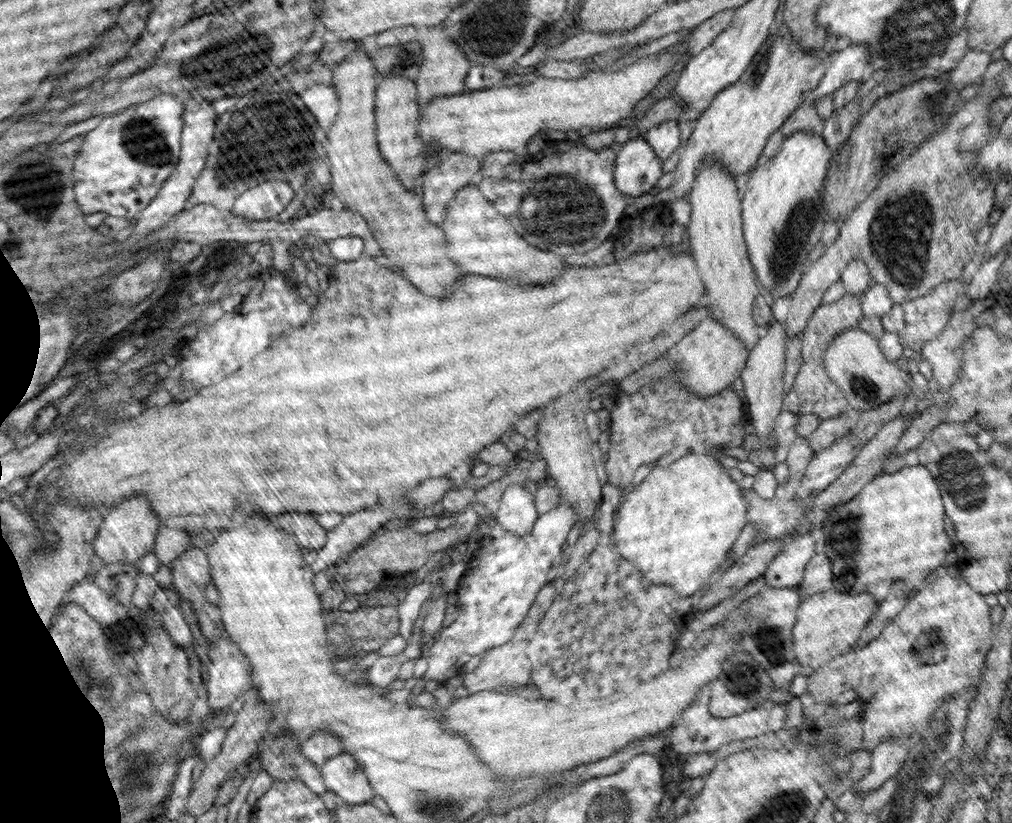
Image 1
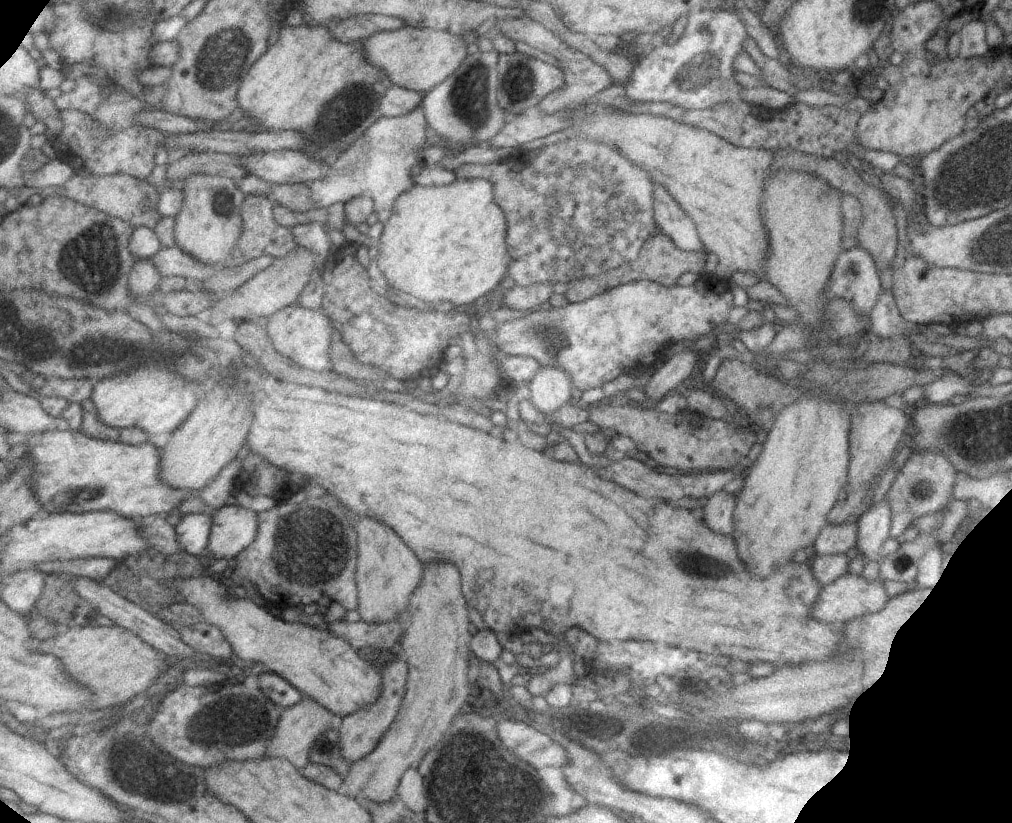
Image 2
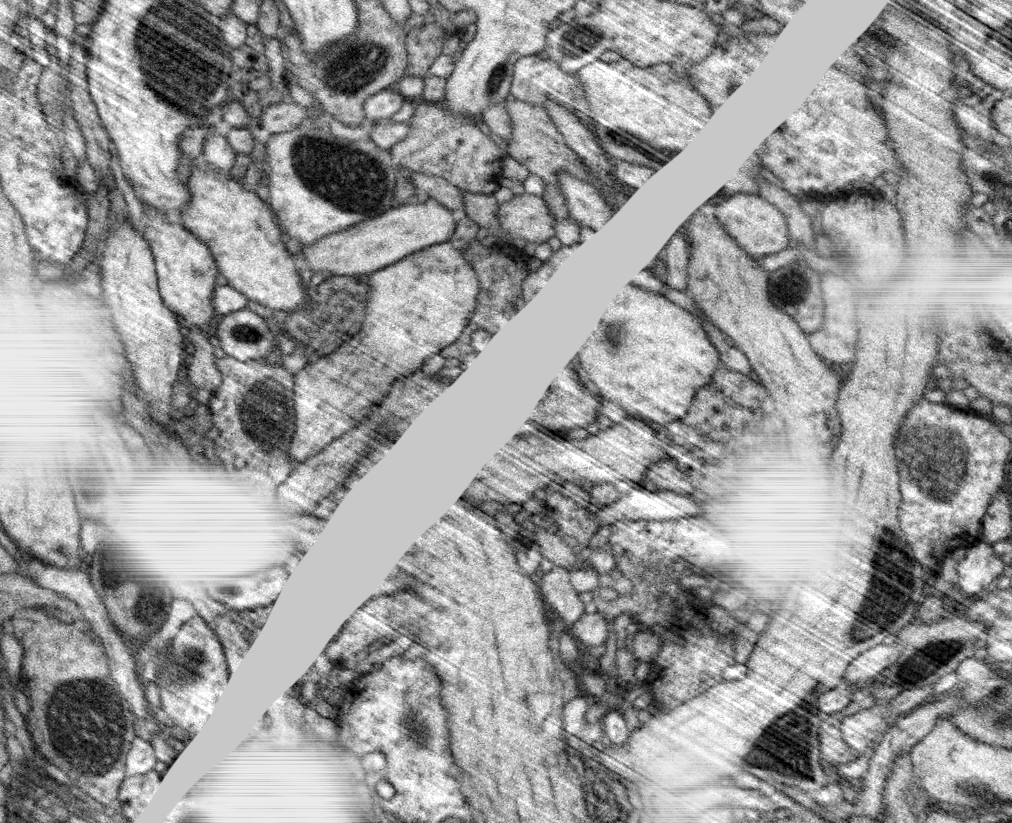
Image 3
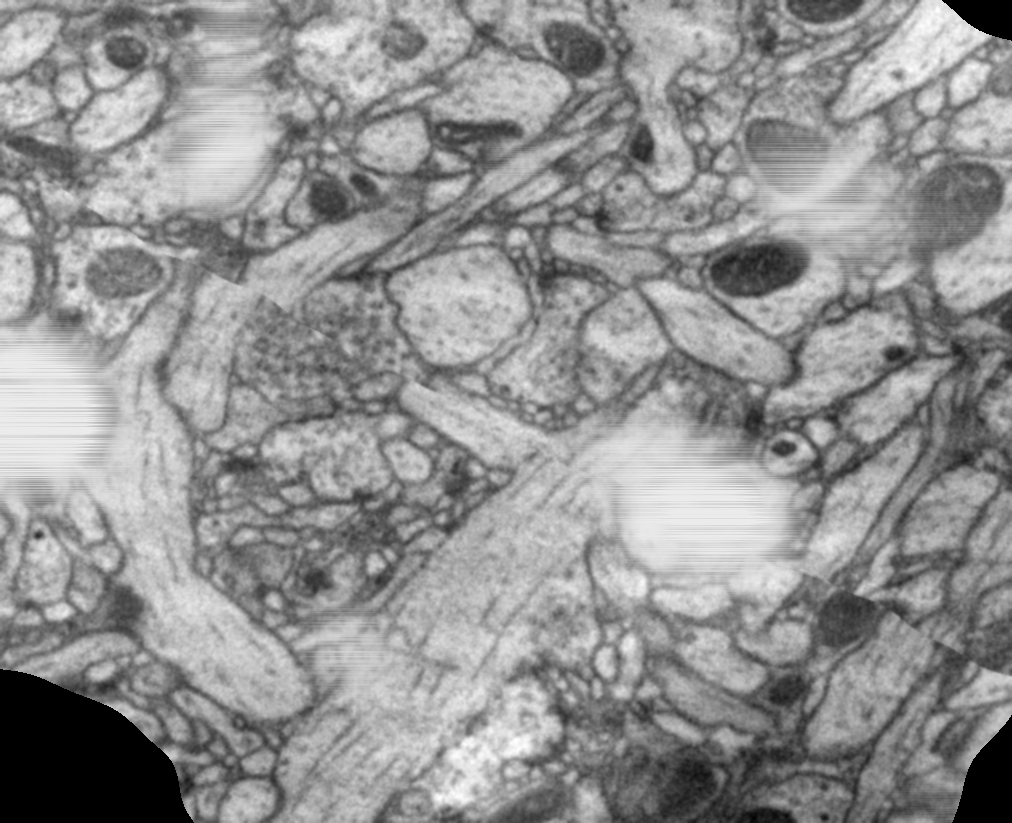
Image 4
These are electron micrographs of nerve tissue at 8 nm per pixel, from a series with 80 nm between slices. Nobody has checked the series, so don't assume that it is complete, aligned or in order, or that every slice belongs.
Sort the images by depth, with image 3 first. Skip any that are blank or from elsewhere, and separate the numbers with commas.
3, 4, 1, 2

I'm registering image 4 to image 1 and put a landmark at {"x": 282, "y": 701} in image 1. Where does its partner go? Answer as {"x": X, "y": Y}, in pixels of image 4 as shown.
{"x": 154, "y": 616}

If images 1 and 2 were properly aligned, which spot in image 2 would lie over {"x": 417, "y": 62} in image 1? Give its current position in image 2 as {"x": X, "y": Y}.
{"x": 325, "y": 741}

